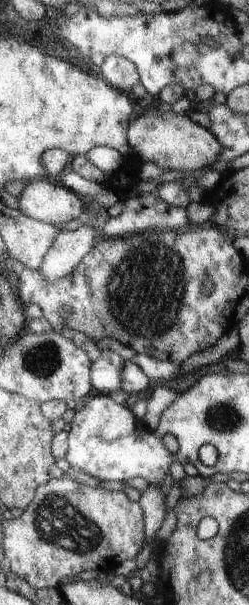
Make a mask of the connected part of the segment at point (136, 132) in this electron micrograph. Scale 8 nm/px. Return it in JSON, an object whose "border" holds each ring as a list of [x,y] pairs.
{"border":[[[142,110],[142,116],[134,118],[126,128],[126,144],[142,162],[158,164],[162,170],[180,170],[180,172],[194,172],[202,170],[218,160],[222,154],[220,142],[214,134],[194,122],[190,122],[188,114],[172,114],[172,112],[156,112],[156,110]]]}

